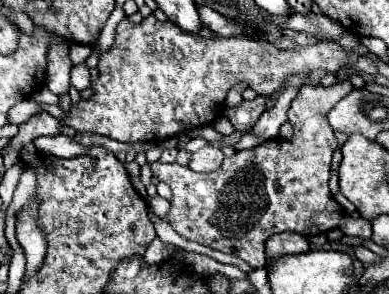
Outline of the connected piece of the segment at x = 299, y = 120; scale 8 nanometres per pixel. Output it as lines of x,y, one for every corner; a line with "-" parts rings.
349,76
339,78
339,82
329,88
301,86
297,98
291,102
291,108
287,112
289,122
293,124
293,138
291,140
275,138
275,140
263,142
257,148
235,152
231,158
225,158
221,168
217,168
215,172
199,174
175,162
173,164
153,162
151,164
153,174
159,180
167,182
173,192
169,224
175,228
175,232
187,240
199,242
213,250
239,256
253,268
263,268
265,242
279,232
315,236
315,234
325,234
329,230
341,228
345,235
360,237
364,240
371,238
371,223
361,217
349,217
349,214
343,212
343,208
337,204
337,200
333,198
329,190
329,168
331,168
331,156
337,148
337,138
327,122
327,112
351,90
353,86
349,82

